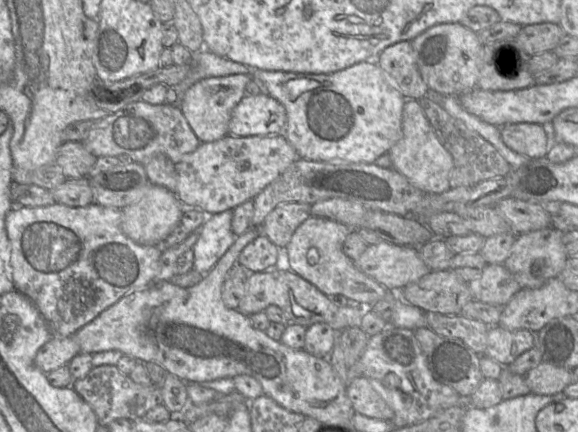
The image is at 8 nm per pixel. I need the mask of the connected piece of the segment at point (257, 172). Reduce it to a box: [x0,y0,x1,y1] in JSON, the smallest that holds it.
[174,133,297,216]

